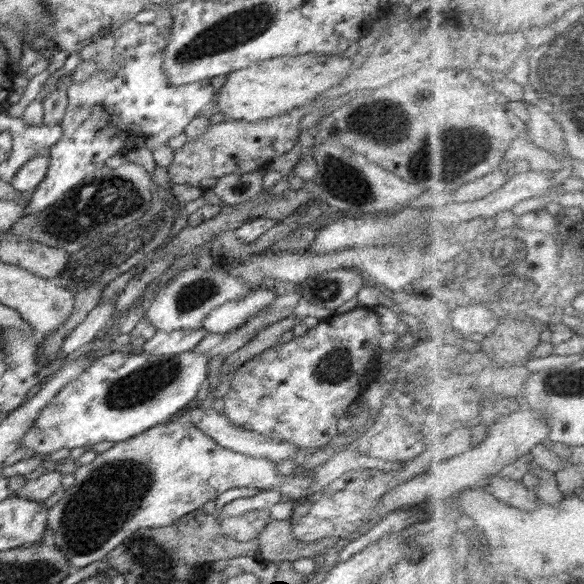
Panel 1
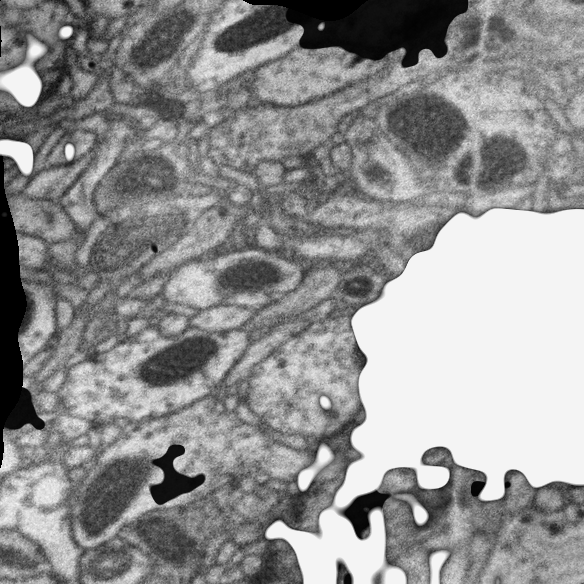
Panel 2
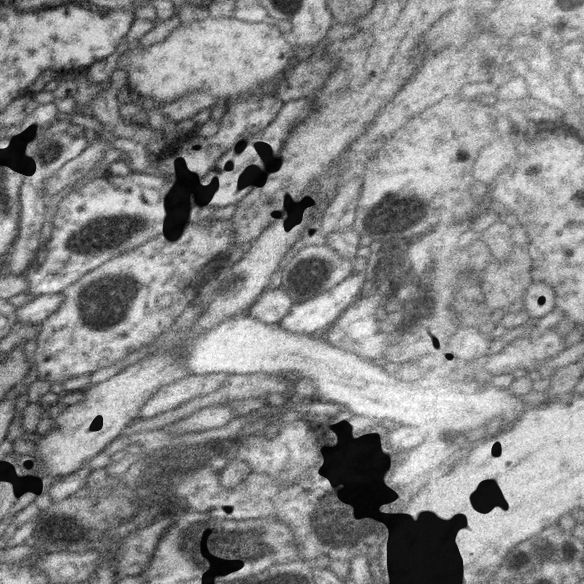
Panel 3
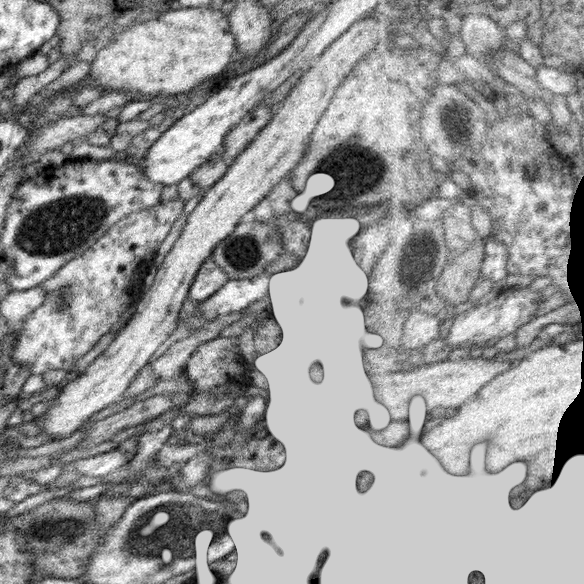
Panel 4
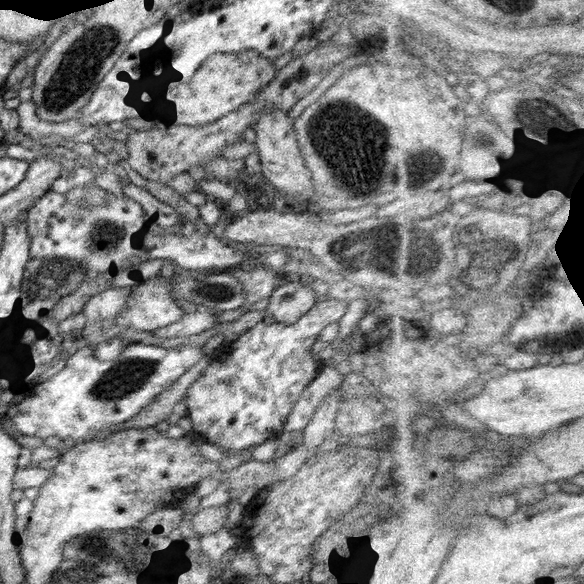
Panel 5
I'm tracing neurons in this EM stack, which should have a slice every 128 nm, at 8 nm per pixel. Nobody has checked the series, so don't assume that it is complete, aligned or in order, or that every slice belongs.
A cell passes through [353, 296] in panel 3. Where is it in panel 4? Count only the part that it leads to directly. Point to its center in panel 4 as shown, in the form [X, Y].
[237, 294]

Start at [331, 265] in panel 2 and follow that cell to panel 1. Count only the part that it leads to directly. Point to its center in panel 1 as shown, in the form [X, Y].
[283, 307]

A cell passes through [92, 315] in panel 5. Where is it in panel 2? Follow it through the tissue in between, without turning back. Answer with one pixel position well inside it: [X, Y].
[197, 284]

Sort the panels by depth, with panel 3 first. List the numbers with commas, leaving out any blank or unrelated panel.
3, 4, 5, 2, 1

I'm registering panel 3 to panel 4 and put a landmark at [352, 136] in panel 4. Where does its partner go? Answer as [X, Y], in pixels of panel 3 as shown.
[410, 173]

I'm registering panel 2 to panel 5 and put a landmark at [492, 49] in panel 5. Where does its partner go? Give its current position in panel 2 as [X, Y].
[567, 40]

